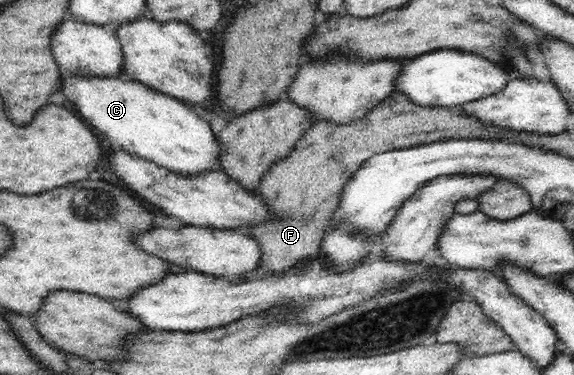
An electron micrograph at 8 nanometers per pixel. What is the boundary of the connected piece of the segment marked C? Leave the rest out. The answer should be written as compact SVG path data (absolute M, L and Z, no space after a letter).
M99 75L65 77L63 93L69 101L75 101L85 121L111 139L111 147L121 147L173 172L196 174L209 168L219 169L219 141L209 123L170 95L124 76Z

